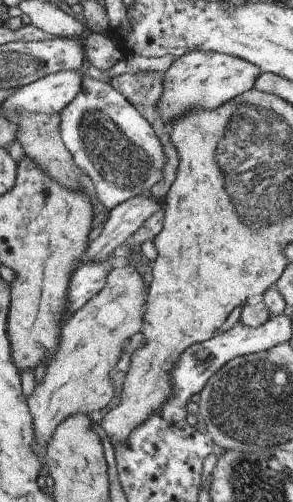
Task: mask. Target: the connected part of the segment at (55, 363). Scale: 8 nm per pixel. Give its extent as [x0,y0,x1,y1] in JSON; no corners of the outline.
[25,263,147,449]

